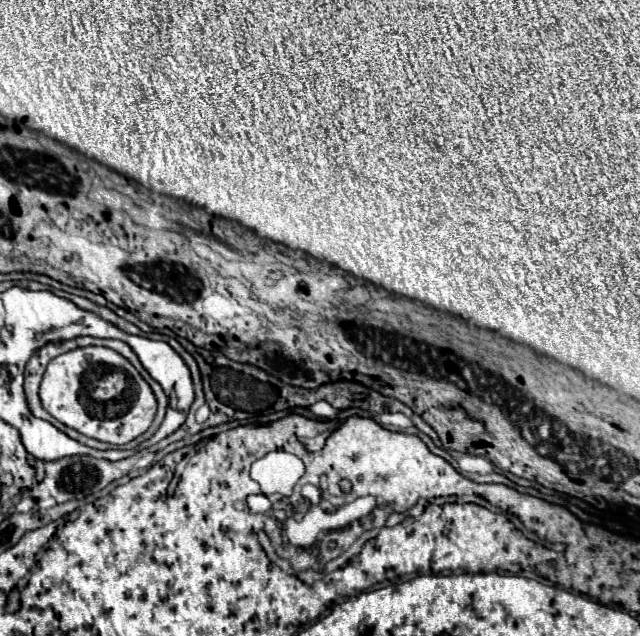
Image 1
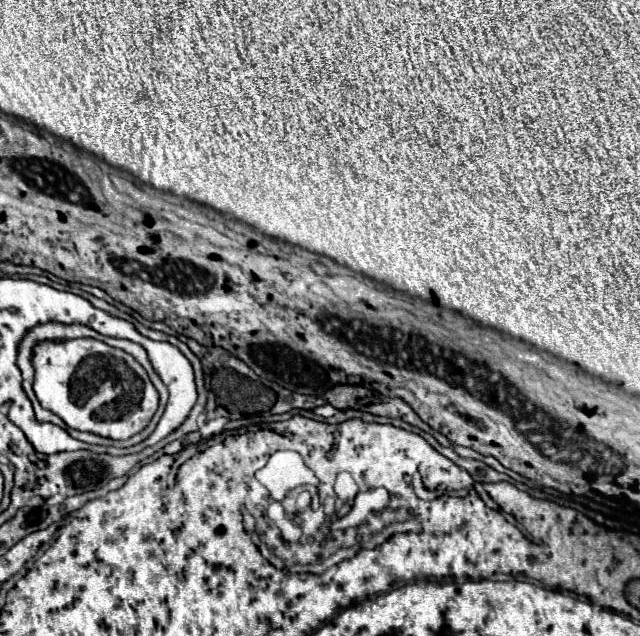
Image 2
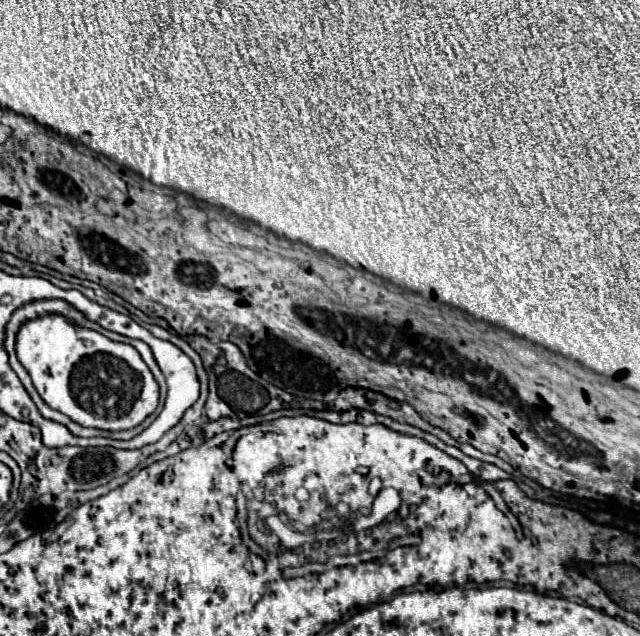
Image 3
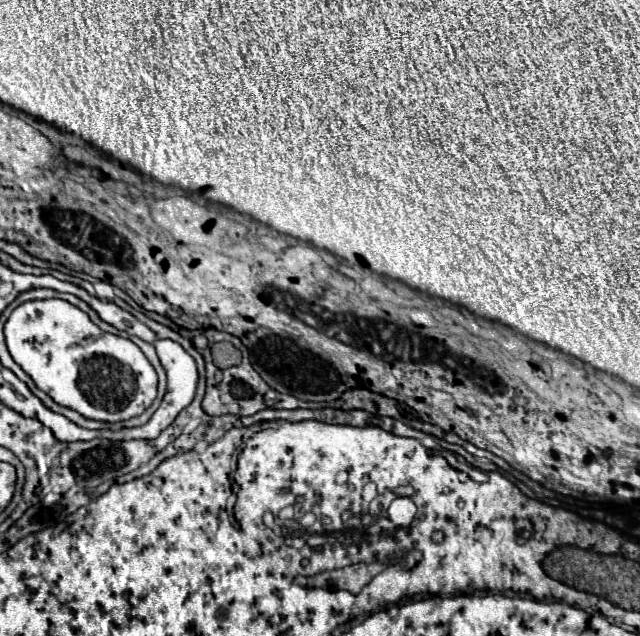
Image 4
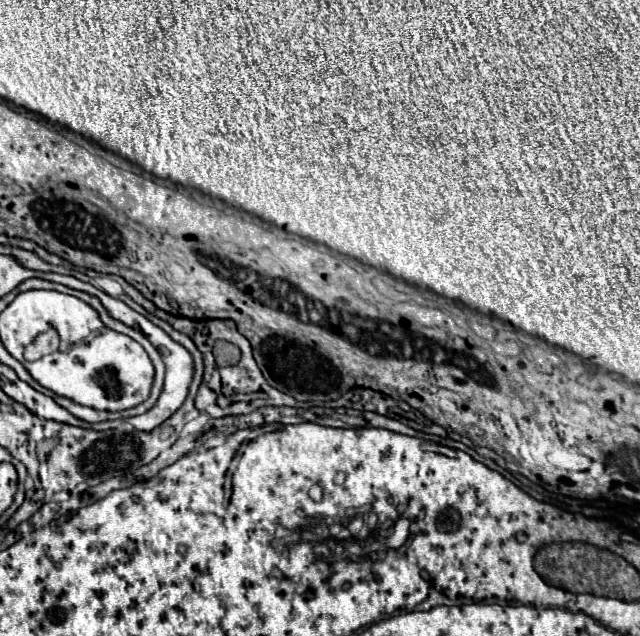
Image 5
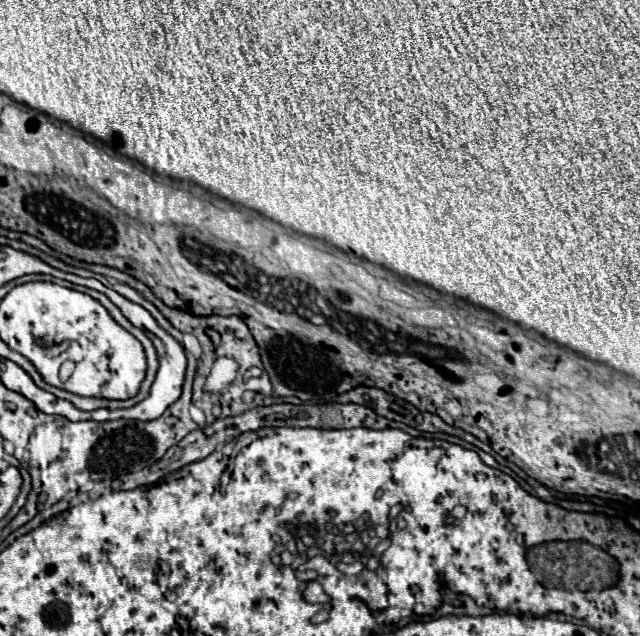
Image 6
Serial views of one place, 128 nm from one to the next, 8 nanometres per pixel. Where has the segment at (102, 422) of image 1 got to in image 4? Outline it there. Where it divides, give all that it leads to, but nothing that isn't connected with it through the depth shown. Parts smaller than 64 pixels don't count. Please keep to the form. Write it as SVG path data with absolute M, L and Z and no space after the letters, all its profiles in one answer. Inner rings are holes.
M48 298L28 300L12 310L4 324L6 346L14 362L58 404L102 422L140 416L156 398L156 372L144 352L128 338L100 330L74 304Z

